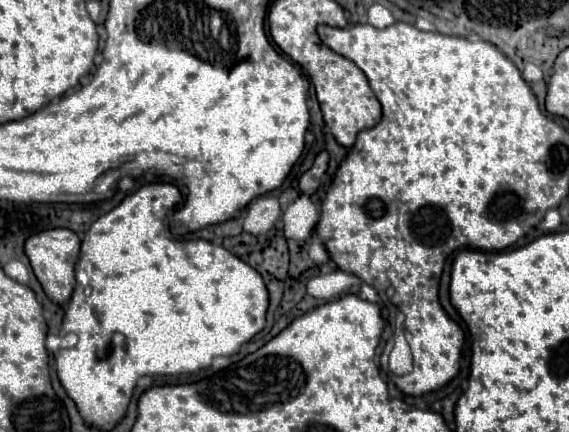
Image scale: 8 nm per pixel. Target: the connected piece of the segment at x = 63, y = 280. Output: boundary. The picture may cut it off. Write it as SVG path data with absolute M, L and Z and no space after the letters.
M67 228L45 230L45 232L31 236L25 242L25 254L29 256L29 262L33 266L37 280L41 282L41 286L43 286L45 294L51 298L51 302L55 302L59 306L63 306L71 298L73 286L75 286L73 268L75 268L75 262L79 258L79 244L81 244L79 236Z

